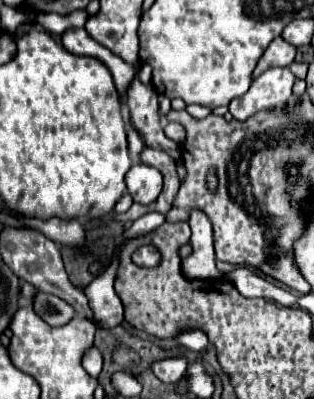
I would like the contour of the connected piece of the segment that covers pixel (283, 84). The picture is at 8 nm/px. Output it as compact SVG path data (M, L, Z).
M275 67L259 75L243 97L229 103L229 111L235 119L245 121L257 111L281 107L291 97L295 75L287 67Z

